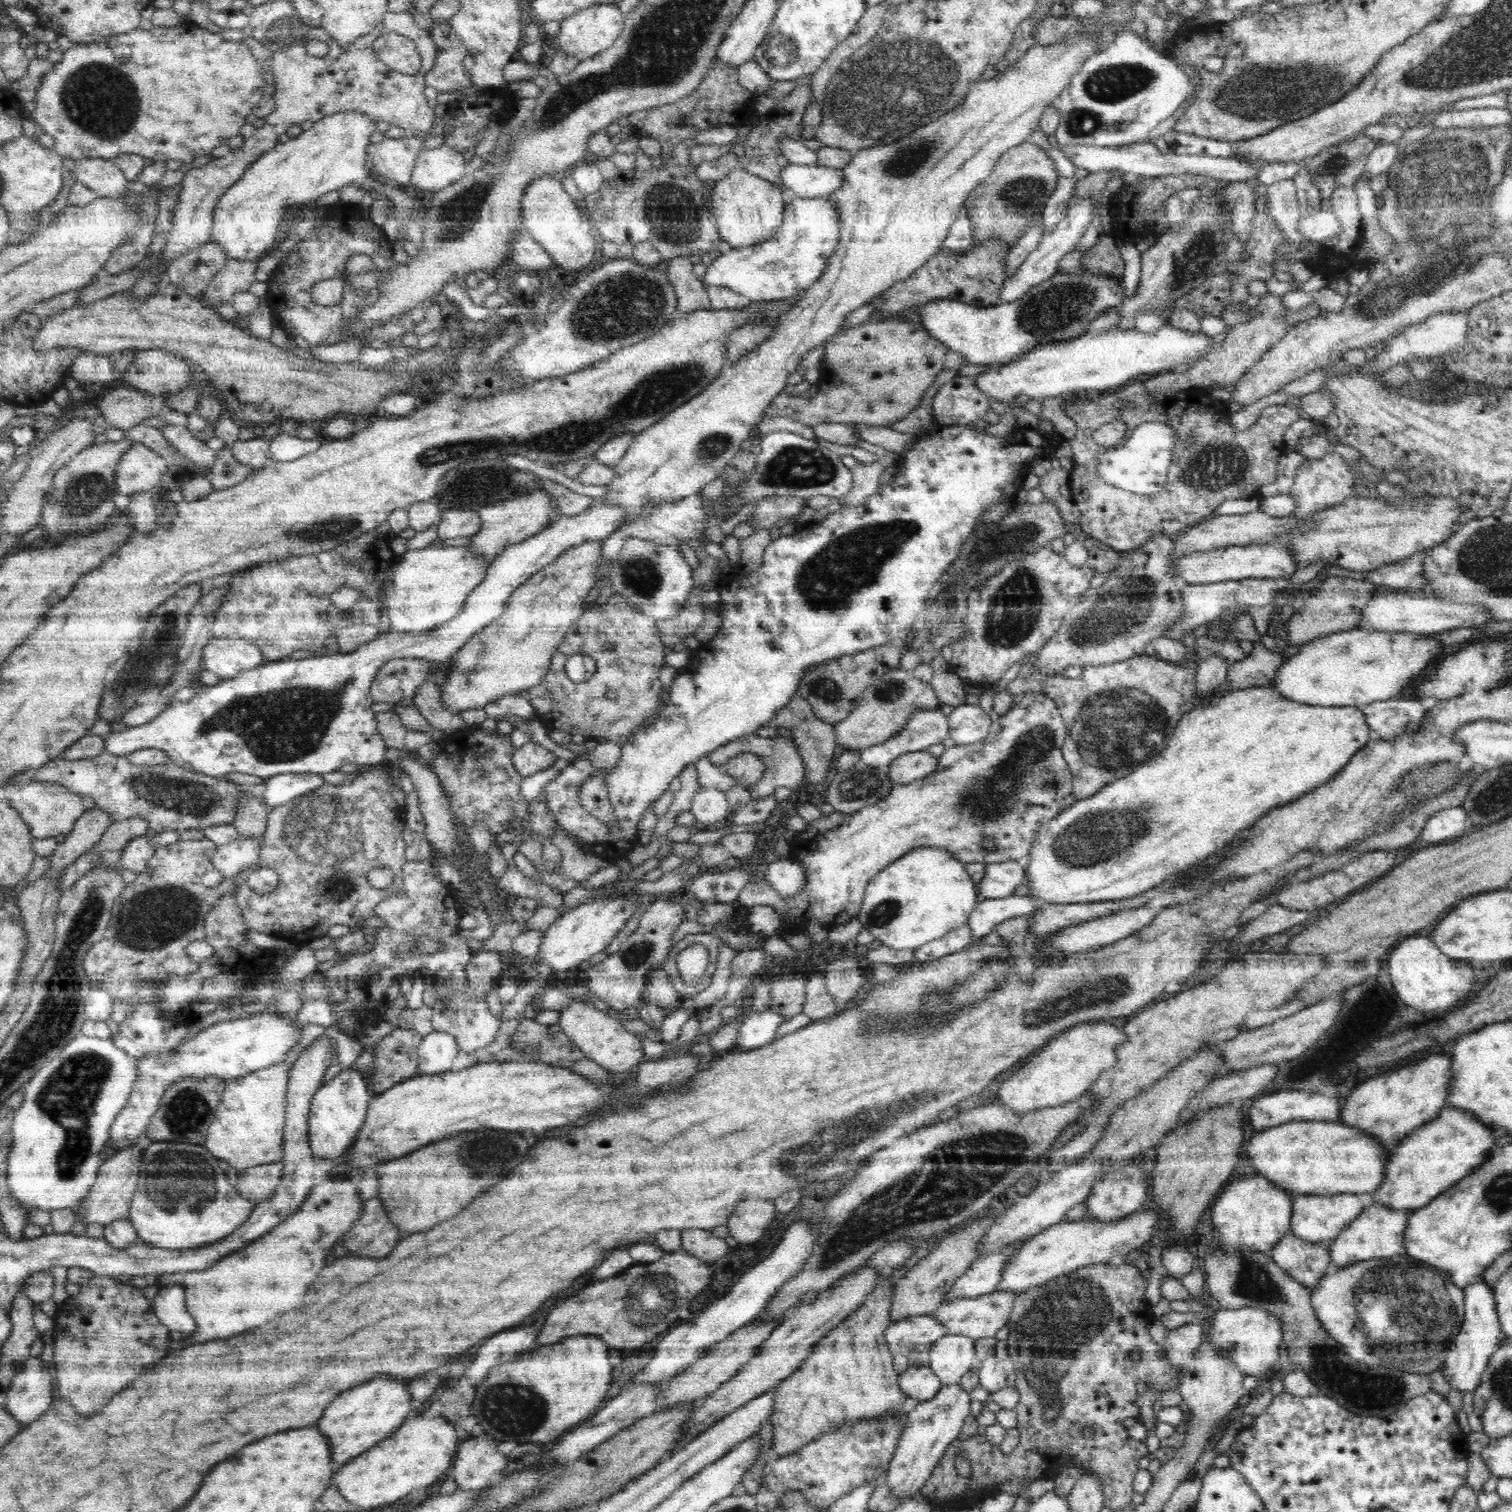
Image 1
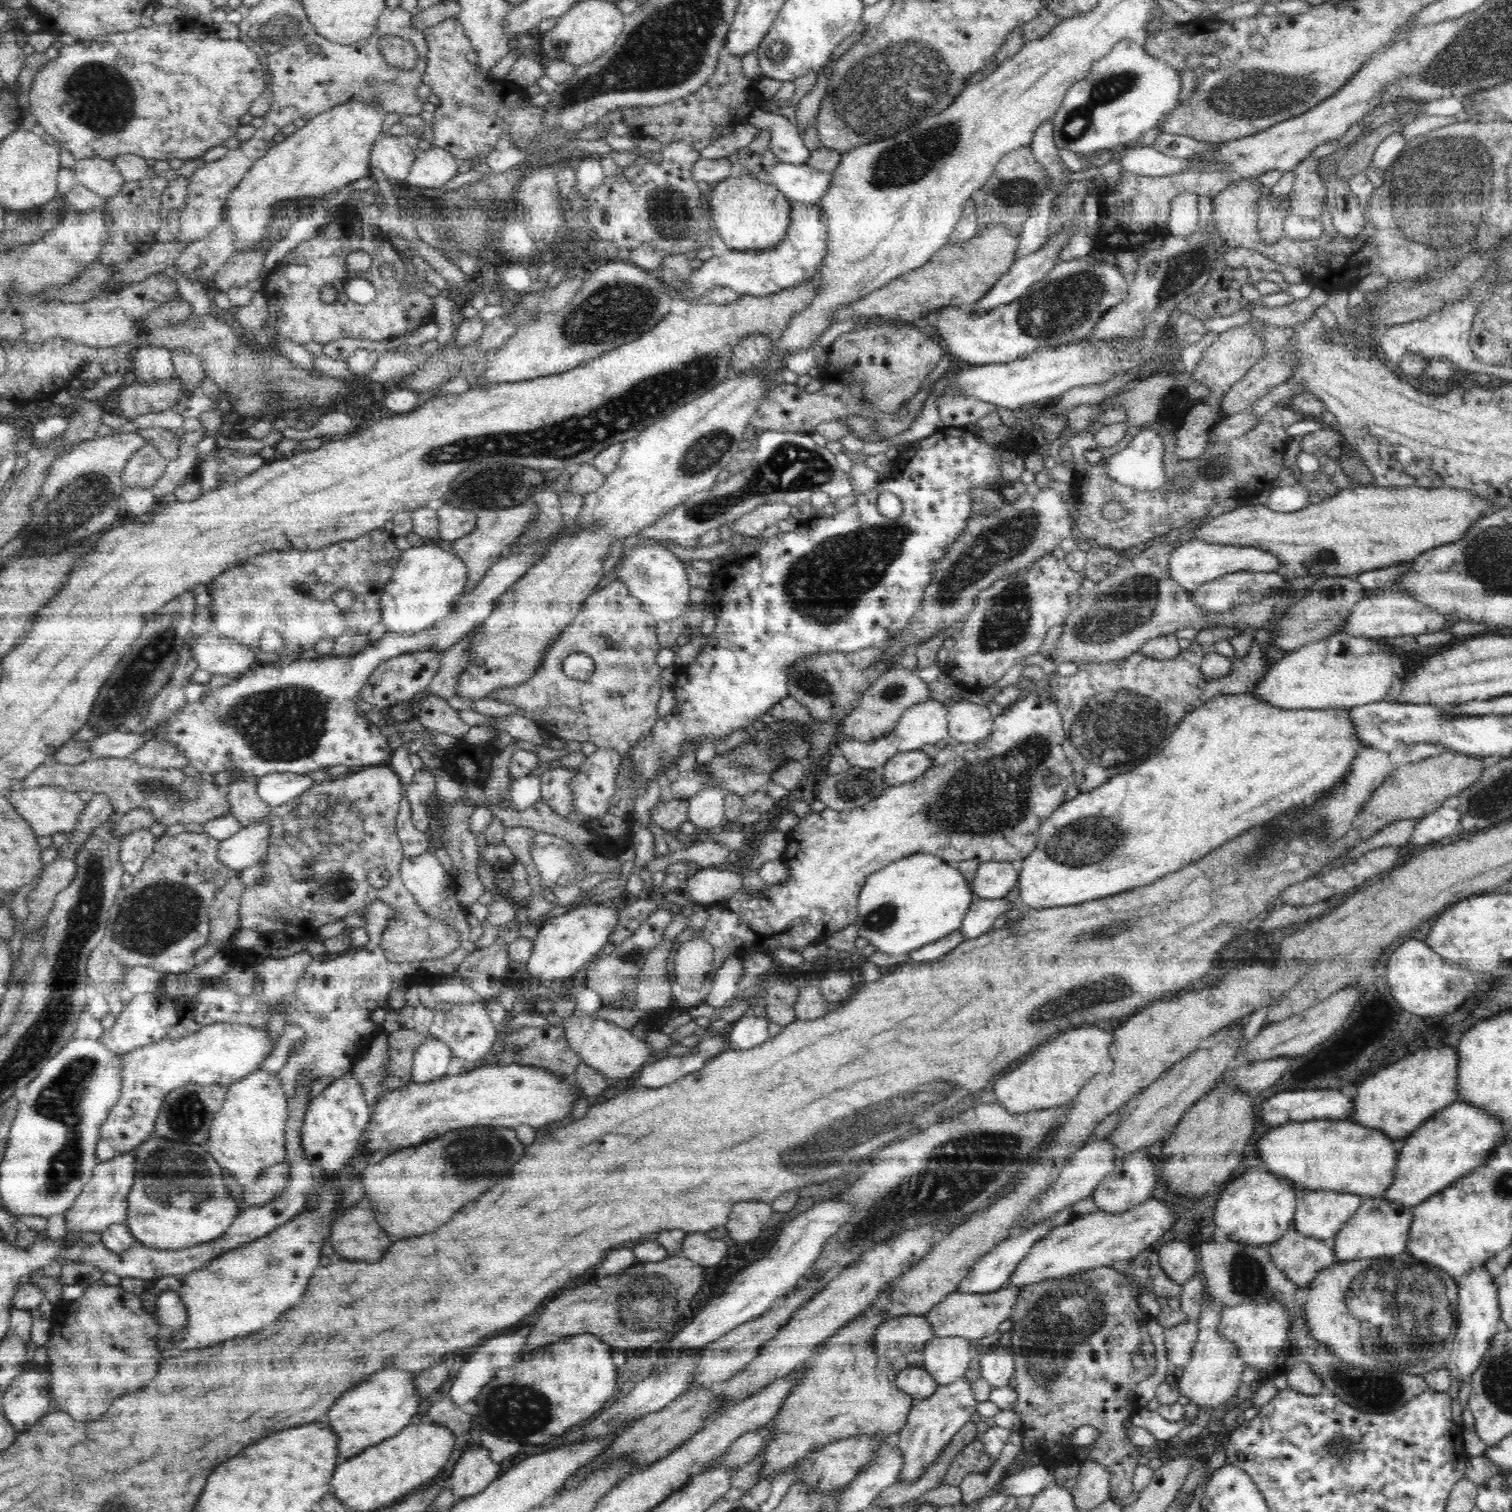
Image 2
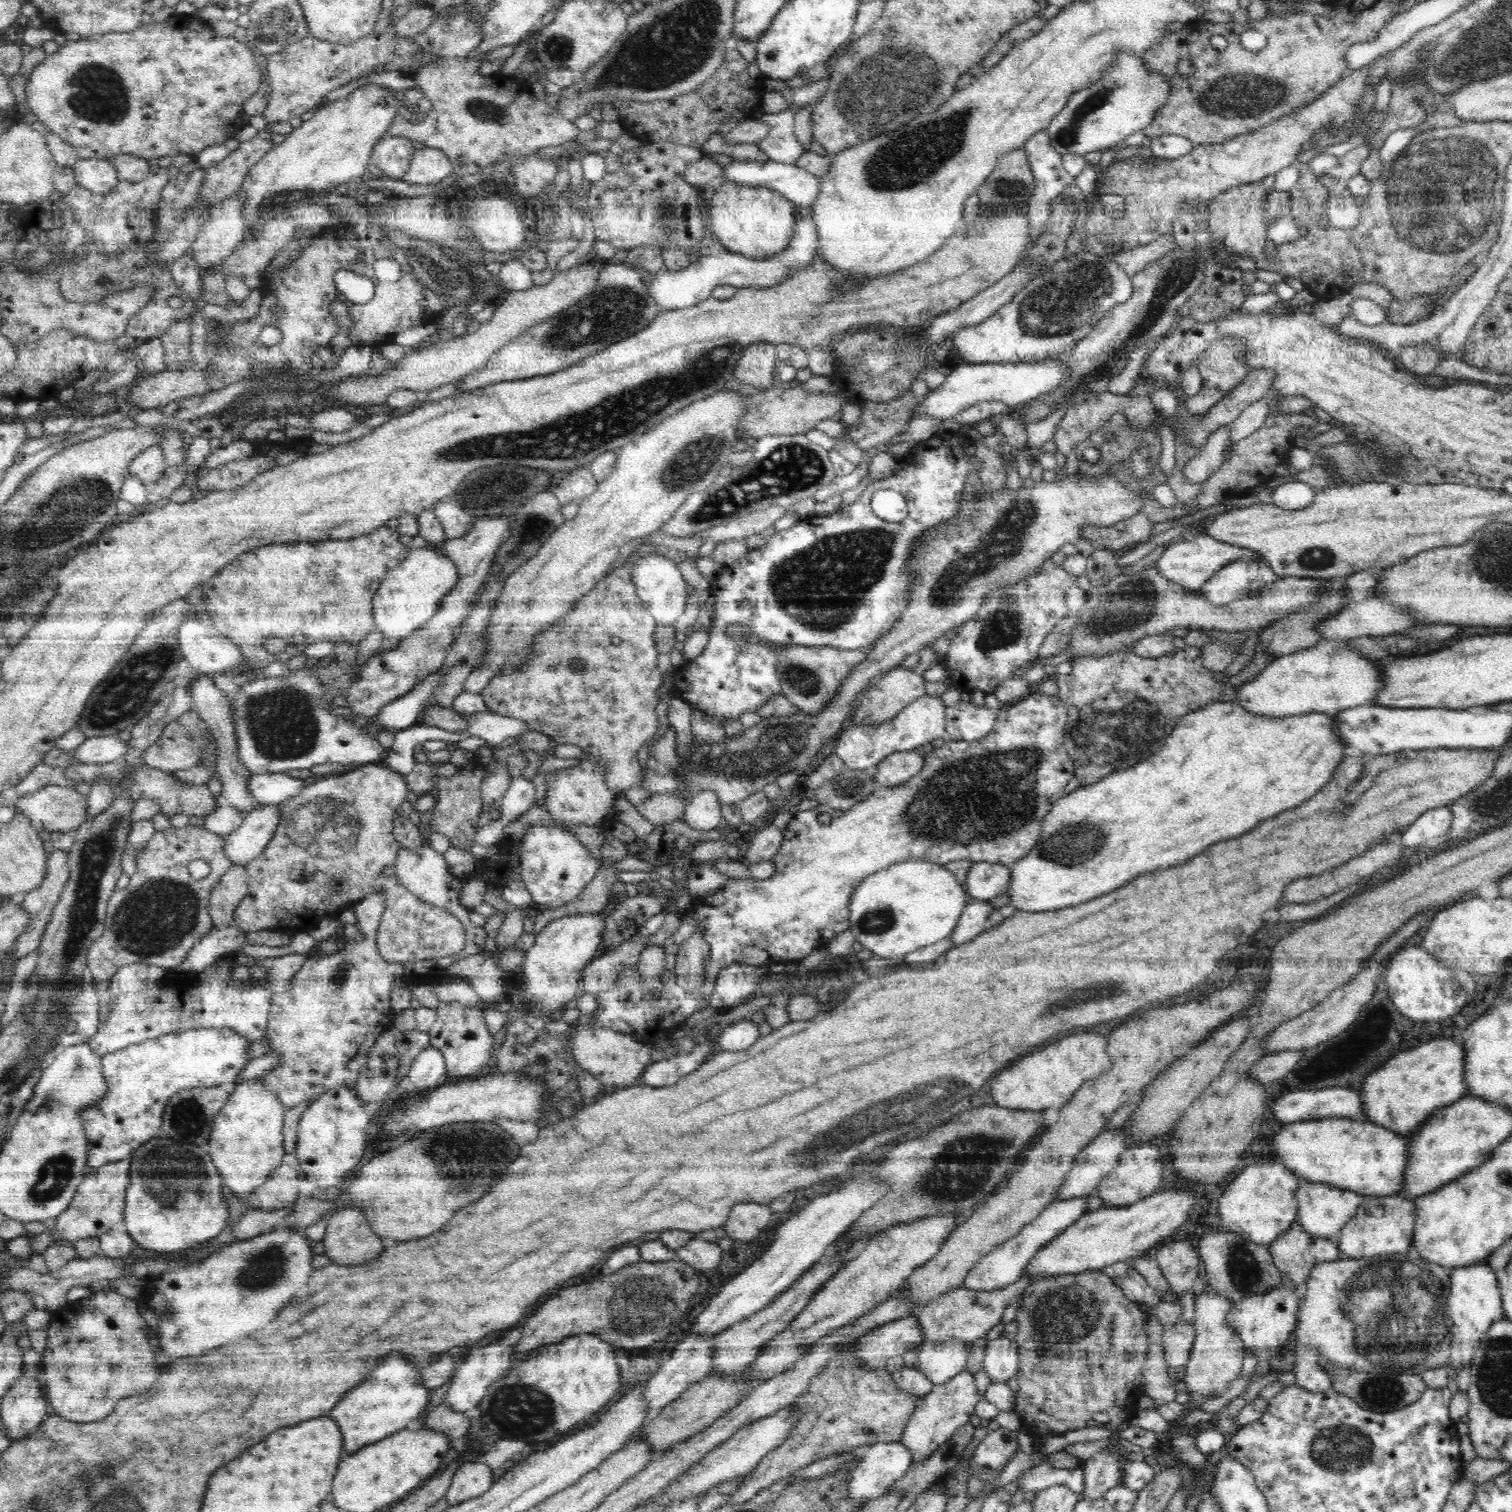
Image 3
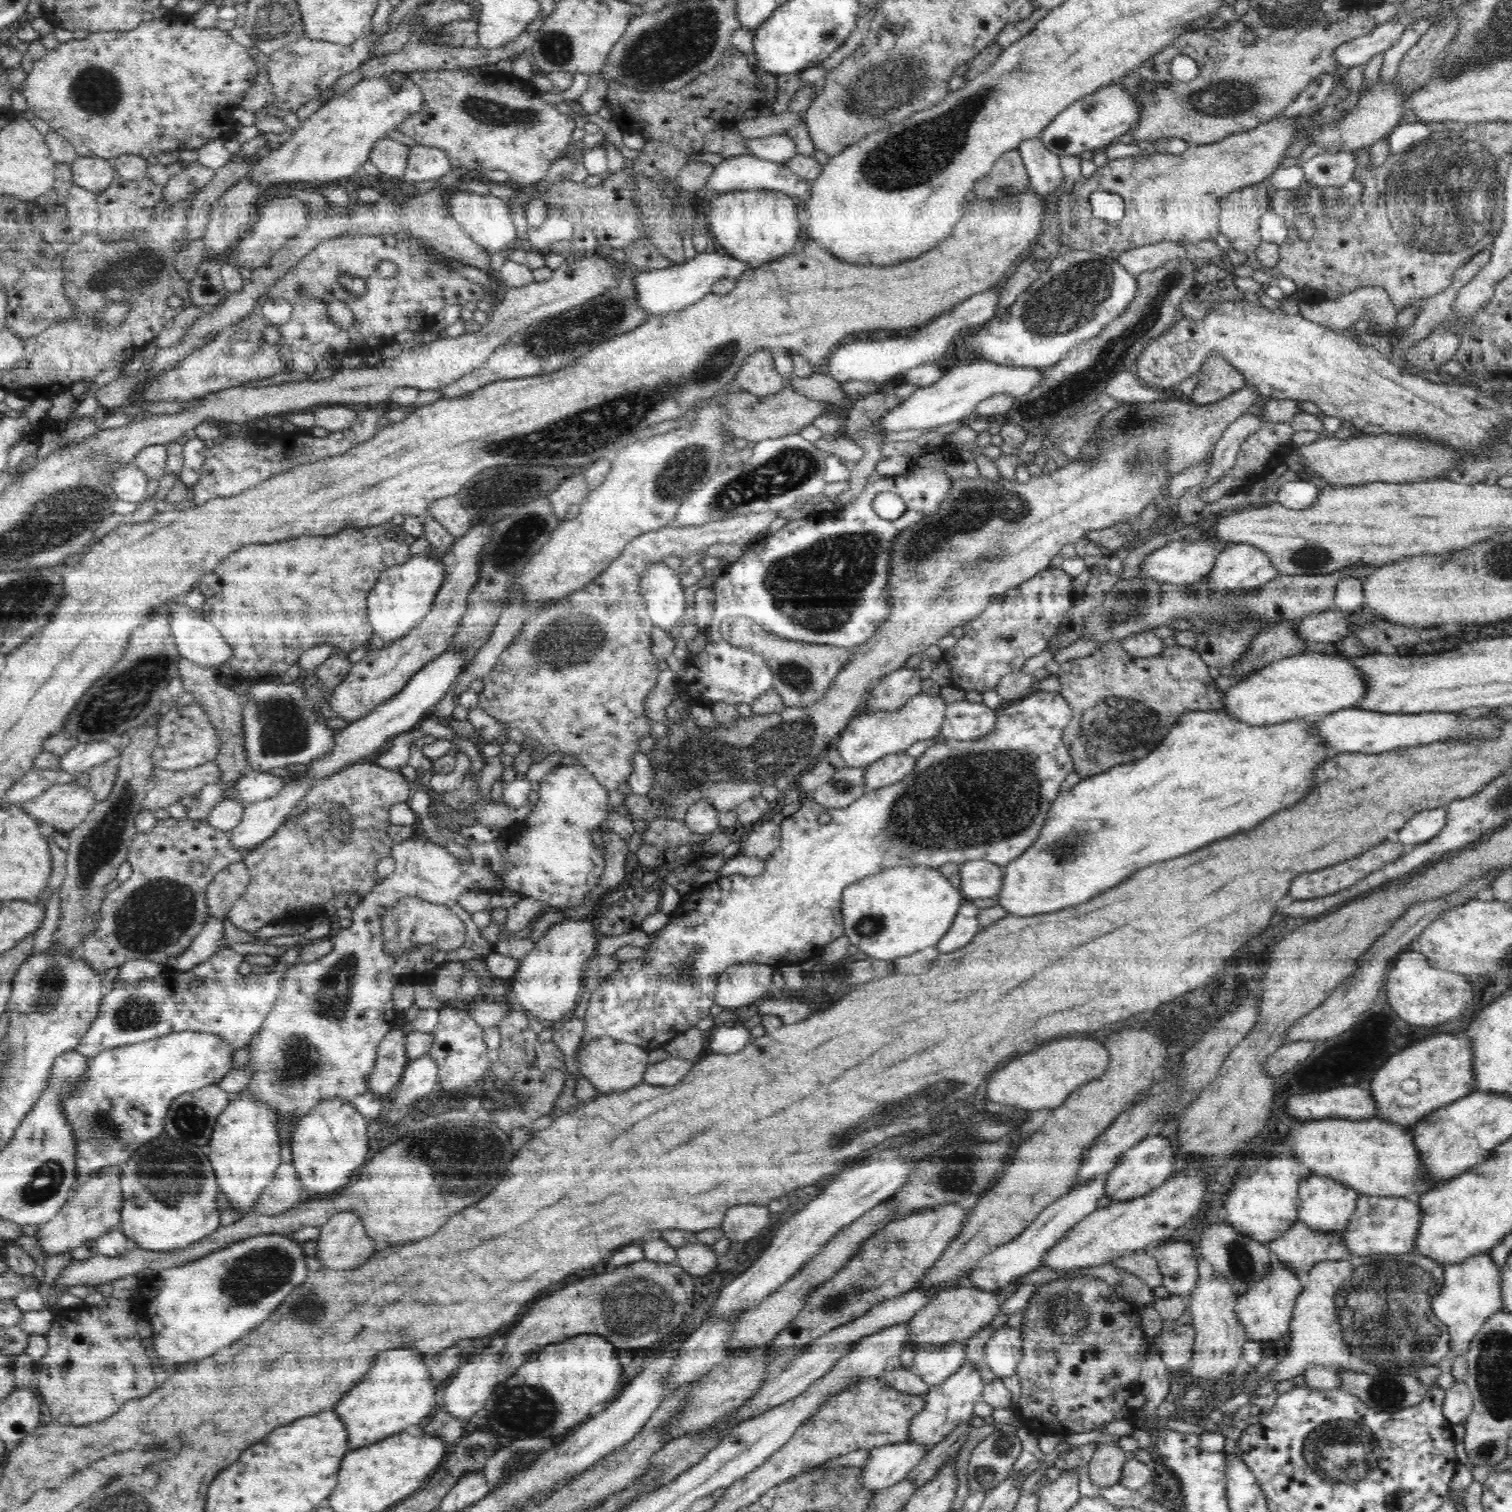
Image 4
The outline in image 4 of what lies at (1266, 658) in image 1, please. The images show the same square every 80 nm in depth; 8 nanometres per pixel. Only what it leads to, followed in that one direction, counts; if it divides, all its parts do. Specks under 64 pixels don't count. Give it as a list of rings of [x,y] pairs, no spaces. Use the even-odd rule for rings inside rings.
[[[1118,641],[1098,645],[1095,652],[1073,661],[1072,670],[1059,673],[1060,695],[1072,709],[1071,719],[1064,728],[1062,740],[1071,754],[1075,772],[1080,778],[1109,771],[1117,764],[1140,760],[1152,752],[1168,731],[1176,724],[1180,715],[1192,711],[1223,710],[1222,689],[1208,673],[1208,667],[1193,647],[1176,645],[1164,647],[1159,655],[1148,658],[1134,657],[1123,649]]]

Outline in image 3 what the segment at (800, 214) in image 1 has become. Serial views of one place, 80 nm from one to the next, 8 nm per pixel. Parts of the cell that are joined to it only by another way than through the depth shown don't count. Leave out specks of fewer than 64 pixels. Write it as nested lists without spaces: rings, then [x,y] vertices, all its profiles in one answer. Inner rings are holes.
[[[797,213],[795,218],[794,236],[792,236],[792,240],[790,240],[790,244],[784,252],[778,252],[778,254],[762,258],[762,260],[754,260],[743,254],[728,250],[715,256],[711,254],[702,255],[696,262],[688,264],[686,268],[677,271],[668,271],[664,268],[660,272],[644,276],[642,281],[648,289],[648,294],[658,305],[659,312],[663,313],[694,306],[710,297],[714,288],[721,285],[728,284],[737,289],[774,288],[776,284],[790,278],[794,271],[807,265],[813,259],[813,256],[818,253],[818,234],[814,230],[813,220],[809,217],[809,221],[800,221]]]

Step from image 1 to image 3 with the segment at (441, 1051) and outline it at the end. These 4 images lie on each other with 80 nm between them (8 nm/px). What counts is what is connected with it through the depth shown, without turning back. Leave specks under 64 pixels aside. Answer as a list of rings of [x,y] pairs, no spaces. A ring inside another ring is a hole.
[[[428,1046],[424,1048],[407,1072],[408,1080],[418,1091],[439,1088],[446,1079],[445,1060],[439,1050]]]

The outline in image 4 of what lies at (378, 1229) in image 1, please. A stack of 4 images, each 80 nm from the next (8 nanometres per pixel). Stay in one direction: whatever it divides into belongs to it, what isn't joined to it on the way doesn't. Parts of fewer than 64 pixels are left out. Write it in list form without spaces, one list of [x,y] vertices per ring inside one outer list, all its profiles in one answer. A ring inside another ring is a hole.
[[[337,1212],[319,1229],[320,1236],[315,1239],[315,1258],[322,1268],[356,1268],[374,1252],[374,1242],[366,1235],[364,1225],[355,1212]]]

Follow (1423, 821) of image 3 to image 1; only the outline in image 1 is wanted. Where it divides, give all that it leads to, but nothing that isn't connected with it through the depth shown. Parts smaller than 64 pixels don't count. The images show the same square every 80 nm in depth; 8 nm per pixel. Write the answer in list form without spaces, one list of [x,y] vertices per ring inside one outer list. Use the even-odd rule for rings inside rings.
[[[1461,805],[1448,807],[1430,816],[1426,828],[1422,828],[1420,832],[1420,840],[1442,842],[1458,834],[1468,834],[1469,830],[1467,814]]]

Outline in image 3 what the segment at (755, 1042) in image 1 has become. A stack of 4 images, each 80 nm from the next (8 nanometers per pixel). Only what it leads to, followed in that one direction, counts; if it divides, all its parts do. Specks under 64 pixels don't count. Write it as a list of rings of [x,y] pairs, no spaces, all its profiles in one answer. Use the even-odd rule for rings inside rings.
[[[741,1020],[725,1026],[715,1043],[717,1051],[741,1051],[751,1047],[760,1037],[760,1024]]]

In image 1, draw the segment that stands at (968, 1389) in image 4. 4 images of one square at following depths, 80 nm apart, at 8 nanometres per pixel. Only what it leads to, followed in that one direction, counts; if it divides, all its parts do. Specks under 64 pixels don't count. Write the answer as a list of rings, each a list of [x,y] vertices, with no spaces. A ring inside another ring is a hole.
[[[942,1385],[931,1399],[920,1401],[914,1410],[906,1414],[905,1427],[887,1472],[886,1486],[896,1497],[910,1500],[914,1493],[921,1492],[946,1450],[954,1440],[959,1439],[964,1421],[970,1415],[970,1402],[970,1393],[962,1389],[962,1385]]]

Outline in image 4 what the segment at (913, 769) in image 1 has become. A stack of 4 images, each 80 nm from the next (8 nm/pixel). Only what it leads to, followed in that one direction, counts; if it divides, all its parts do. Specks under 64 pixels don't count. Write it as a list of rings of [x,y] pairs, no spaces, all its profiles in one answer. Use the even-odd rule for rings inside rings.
[[[902,752],[887,754],[881,760],[870,764],[865,768],[866,774],[864,775],[867,791],[870,792],[902,780],[915,767],[916,761],[918,761],[918,758],[911,758]]]

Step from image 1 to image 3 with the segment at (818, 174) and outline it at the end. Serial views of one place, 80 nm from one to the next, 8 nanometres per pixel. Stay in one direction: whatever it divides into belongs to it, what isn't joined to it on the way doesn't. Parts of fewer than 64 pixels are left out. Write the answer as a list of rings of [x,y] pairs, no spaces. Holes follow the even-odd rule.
[[[768,160],[766,162],[758,161],[731,161],[723,167],[721,178],[718,178],[717,184],[747,184],[748,186],[766,186],[783,194],[788,200],[796,206],[810,207],[816,200],[820,192],[820,181],[818,176],[806,172],[803,168],[798,168],[794,163],[783,163]]]

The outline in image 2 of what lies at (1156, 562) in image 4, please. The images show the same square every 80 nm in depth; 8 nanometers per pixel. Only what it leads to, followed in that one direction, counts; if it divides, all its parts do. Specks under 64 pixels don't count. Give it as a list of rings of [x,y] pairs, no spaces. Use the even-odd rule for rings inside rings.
[[[1191,540],[1179,544],[1169,557],[1168,570],[1172,580],[1181,584],[1186,590],[1196,590],[1201,584],[1218,579],[1230,573],[1240,571],[1277,572],[1279,562],[1276,556],[1264,549],[1248,546],[1231,546],[1209,544],[1202,540]]]

